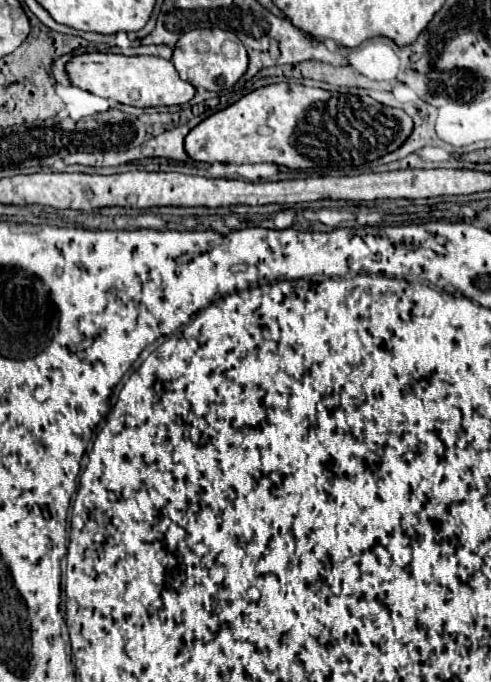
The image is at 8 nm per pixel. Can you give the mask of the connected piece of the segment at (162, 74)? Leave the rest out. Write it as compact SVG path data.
M87 53L73 57L67 63L67 73L71 83L79 89L85 89L93 95L133 105L133 107L157 107L157 105L183 105L189 103L197 89L183 81L175 65L161 57L127 57L127 55L109 55L109 53Z

